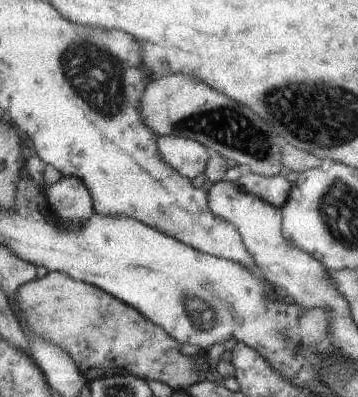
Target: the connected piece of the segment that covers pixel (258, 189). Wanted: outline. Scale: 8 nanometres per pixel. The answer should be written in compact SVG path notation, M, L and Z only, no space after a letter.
M247 170L235 182L238 188L254 194L267 203L282 208L290 193L290 184L281 174L276 177L264 177Z

